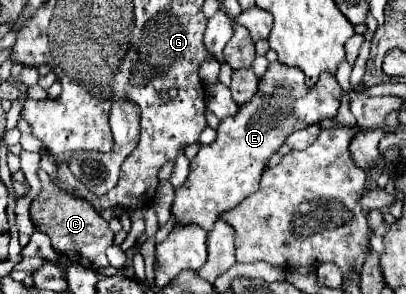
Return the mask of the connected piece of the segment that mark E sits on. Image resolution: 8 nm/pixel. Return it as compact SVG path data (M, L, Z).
M270 63L268 71L260 79L258 93L252 101L244 103L234 117L220 121L218 137L210 145L200 145L198 155L190 161L190 175L182 187L176 189L172 203L172 217L176 225L196 223L210 231L216 219L242 203L248 195L258 189L260 175L286 135L296 129L304 129L322 119L332 119L338 113L342 99L340 85L334 75L322 73L322 79L312 89L304 85L304 73L296 67L282 63Z

